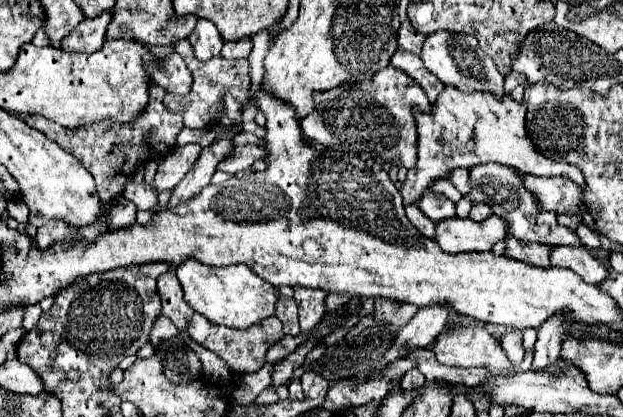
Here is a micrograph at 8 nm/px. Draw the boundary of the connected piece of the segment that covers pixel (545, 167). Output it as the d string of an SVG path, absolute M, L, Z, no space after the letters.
M444 86L432 110L422 112L416 108L414 118L418 128L418 162L412 170L408 170L406 182L402 186L404 204L416 204L430 182L442 178L446 172L454 168L472 168L486 162L498 162L510 168L518 168L524 174L568 176L584 186L584 176L576 166L568 162L552 162L538 154L524 128L524 104L512 100L512 96L508 94L504 94L504 98L500 100L494 94L482 90L462 92L454 86Z

